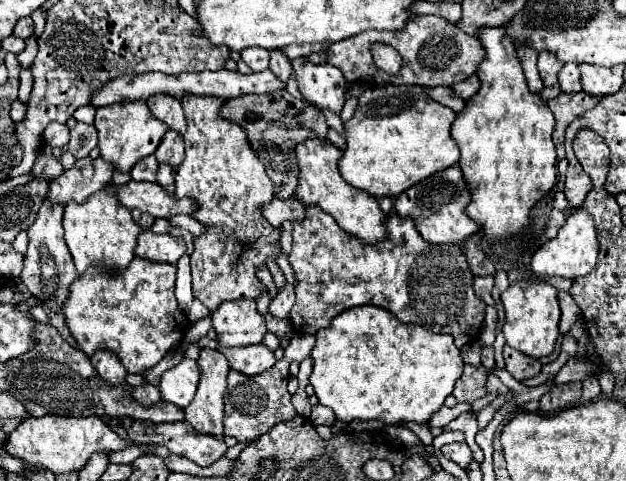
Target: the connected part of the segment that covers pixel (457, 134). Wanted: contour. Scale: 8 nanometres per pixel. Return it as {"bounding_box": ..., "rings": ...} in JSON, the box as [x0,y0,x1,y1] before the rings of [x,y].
{"bounding_box":[451,28,557,242],"rings":[[[503,28],[481,30],[479,40],[487,52],[477,70],[481,88],[457,114],[451,138],[461,150],[459,168],[471,190],[471,202],[465,206],[465,214],[479,222],[485,240],[497,242],[521,234],[529,226],[533,206],[555,184],[557,160],[551,142],[555,120],[541,96],[529,92],[515,46],[503,36]]]}

